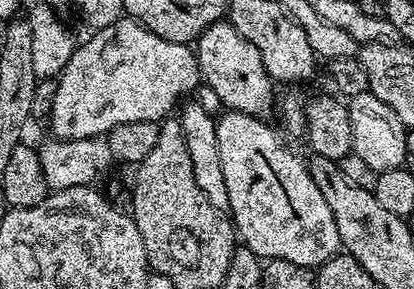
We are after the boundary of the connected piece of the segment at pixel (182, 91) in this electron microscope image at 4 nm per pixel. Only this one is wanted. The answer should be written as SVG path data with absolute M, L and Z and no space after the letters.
M118 19L104 29L93 31L89 36L81 48L80 45L73 47L68 65L61 70L55 81L51 135L57 140L92 140L96 136L103 137L113 132L126 122L163 121L171 117L177 105L191 97L202 84L196 53L189 45L166 42L166 38L158 38L158 34L146 30L136 20Z

